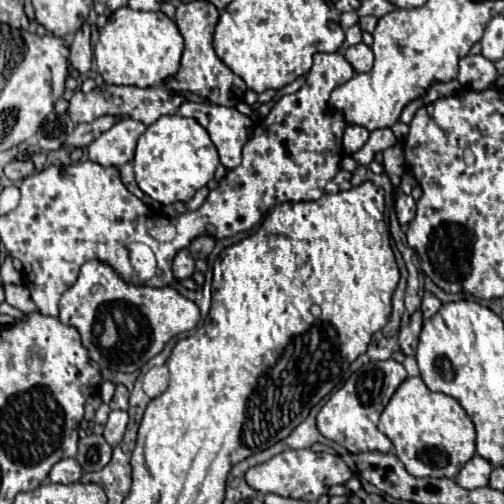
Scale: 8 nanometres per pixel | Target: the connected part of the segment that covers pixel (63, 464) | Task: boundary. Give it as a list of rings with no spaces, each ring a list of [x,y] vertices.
[[[60,459],[52,471],[50,471],[50,481],[52,483],[76,483],[82,475],[82,467],[78,467],[76,459]]]

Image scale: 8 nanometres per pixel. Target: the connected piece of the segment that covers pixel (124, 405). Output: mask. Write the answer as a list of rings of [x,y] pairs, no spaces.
[[[116,385],[116,393],[110,401],[110,409],[128,409],[128,389],[124,385]]]

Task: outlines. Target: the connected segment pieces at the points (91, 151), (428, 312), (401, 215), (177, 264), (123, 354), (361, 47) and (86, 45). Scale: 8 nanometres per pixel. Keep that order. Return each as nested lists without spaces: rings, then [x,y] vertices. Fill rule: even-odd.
[[[124,117],[88,145],[88,157],[100,165],[122,167],[132,161],[136,141],[144,131],[144,123]]]
[[[426,291],[426,293],[424,293],[424,299],[422,299],[422,307],[420,307],[422,313],[424,313],[424,319],[430,319],[440,307],[442,307],[440,299],[438,299],[434,293]]]
[[[400,193],[398,201],[396,201],[396,215],[398,215],[400,225],[408,225],[416,215],[416,201],[410,195]]]
[[[182,249],[182,251],[178,251],[176,253],[176,257],[174,257],[174,263],[172,263],[172,271],[174,271],[174,277],[176,279],[188,279],[188,277],[192,277],[192,273],[194,273],[194,257],[188,253],[188,249]]]
[[[92,259],[82,265],[74,285],[62,293],[60,321],[78,329],[100,369],[134,373],[158,355],[174,335],[194,329],[200,321],[200,309],[174,287],[126,283],[108,263]]]
[[[358,43],[354,47],[348,47],[346,49],[346,59],[350,59],[350,65],[354,67],[356,73],[364,73],[364,71],[370,71],[372,65],[374,65],[374,53],[368,45],[364,43]]]
[[[84,23],[72,41],[70,47],[70,65],[78,71],[78,73],[88,73],[92,67],[92,45],[90,45],[90,25]]]

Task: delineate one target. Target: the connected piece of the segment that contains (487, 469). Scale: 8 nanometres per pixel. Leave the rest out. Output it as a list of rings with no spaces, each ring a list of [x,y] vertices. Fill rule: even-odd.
[[[474,455],[474,457],[462,467],[462,471],[458,473],[456,483],[458,483],[460,487],[464,487],[464,489],[478,489],[478,487],[488,485],[490,473],[492,473],[490,461],[486,461],[486,459],[480,457],[480,455]]]

